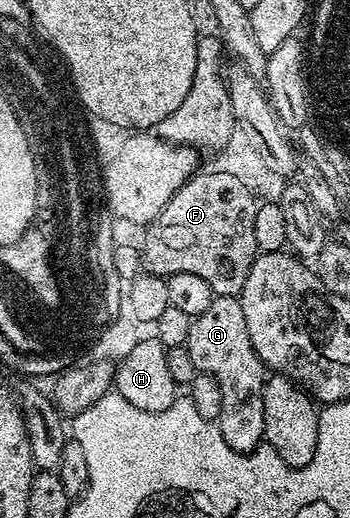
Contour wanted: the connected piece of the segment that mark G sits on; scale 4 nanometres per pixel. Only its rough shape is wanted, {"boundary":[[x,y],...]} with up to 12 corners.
{"boundary":[[214,296],[184,346],[223,395],[223,440],[265,436],[267,368],[240,297]]}

